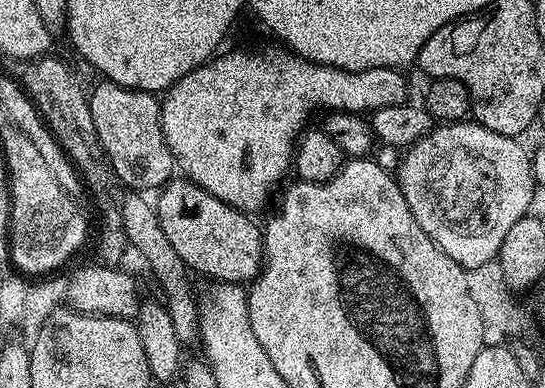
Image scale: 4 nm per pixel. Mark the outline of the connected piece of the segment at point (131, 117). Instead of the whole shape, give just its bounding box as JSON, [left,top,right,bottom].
[89,80,177,192]

